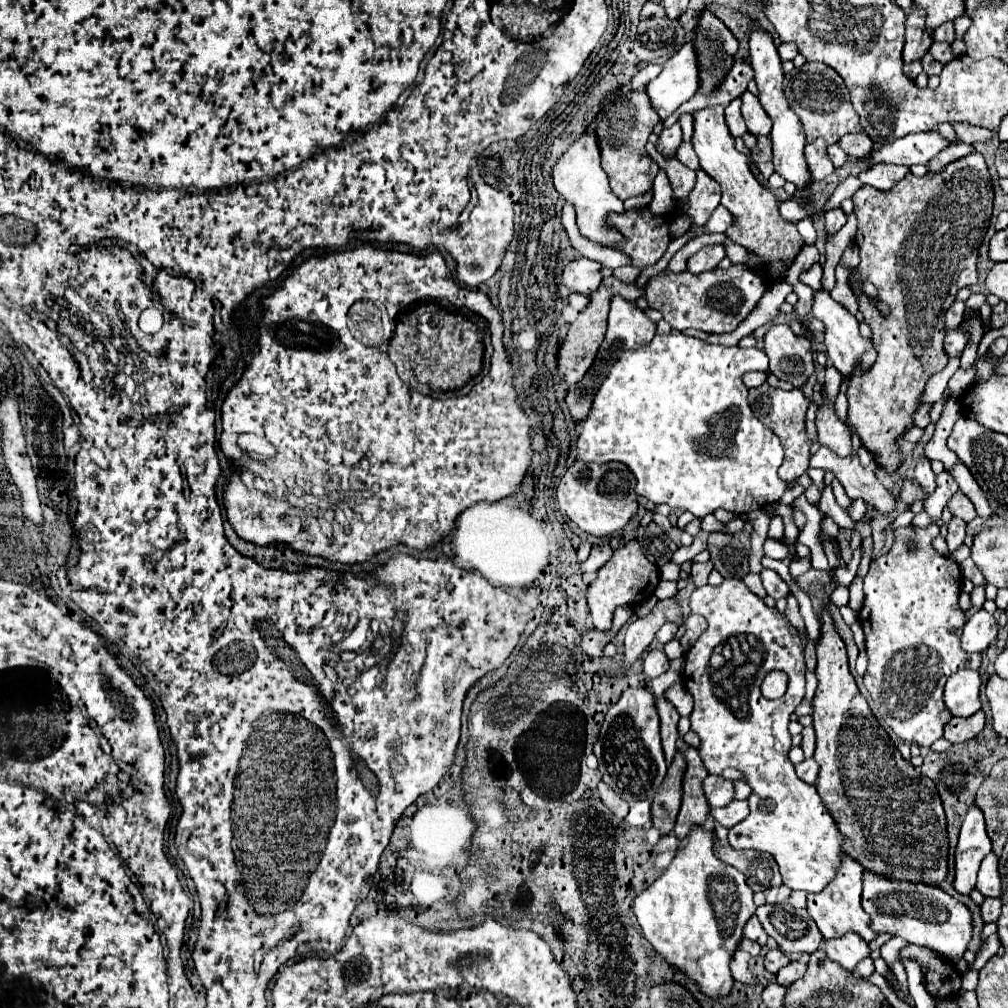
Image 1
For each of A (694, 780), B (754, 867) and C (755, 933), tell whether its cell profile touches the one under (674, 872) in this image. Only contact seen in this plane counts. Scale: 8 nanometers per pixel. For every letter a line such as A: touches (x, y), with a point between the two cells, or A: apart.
A: touches (689, 830)
B: touches (734, 867)
C: touches (745, 923)

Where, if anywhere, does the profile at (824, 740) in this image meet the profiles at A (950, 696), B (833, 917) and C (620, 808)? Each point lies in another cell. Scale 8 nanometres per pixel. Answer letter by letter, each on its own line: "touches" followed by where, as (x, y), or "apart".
A: apart
B: touches (854, 860)
C: apart

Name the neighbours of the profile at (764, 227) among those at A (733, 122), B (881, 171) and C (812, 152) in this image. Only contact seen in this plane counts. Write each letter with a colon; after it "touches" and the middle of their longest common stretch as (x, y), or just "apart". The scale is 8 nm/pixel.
A: touches (726, 124)
B: apart
C: apart

